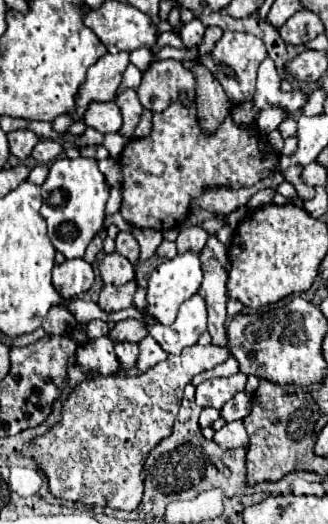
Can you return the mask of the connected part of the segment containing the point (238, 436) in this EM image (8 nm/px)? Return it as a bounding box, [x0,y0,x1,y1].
[213,423,249,447]

